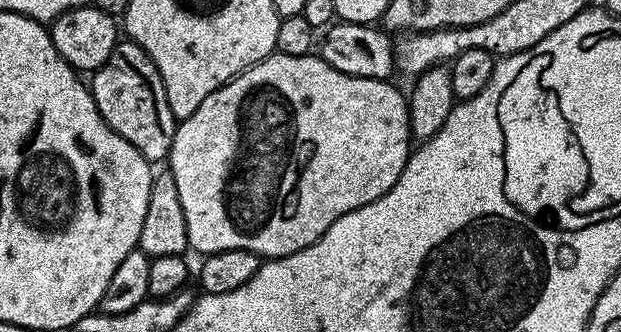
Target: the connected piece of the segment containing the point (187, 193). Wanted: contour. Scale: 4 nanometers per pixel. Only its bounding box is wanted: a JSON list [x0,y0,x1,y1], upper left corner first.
[166,54,413,258]

